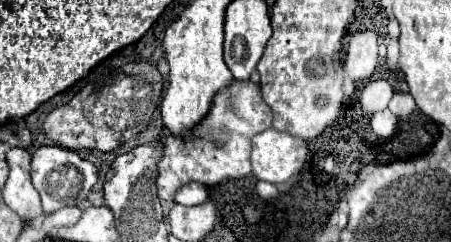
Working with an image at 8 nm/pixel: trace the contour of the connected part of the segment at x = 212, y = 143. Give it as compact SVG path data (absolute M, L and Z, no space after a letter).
M234 80L230 88L222 90L222 94L214 98L210 114L204 118L202 124L198 124L198 128L194 128L186 136L186 142L168 132L162 134L162 140L166 142L166 152L158 164L158 198L174 200L176 192L188 182L204 182L206 186L214 186L222 180L248 176L252 136L268 130L270 126L272 110L262 100L260 86L252 84L250 80Z

